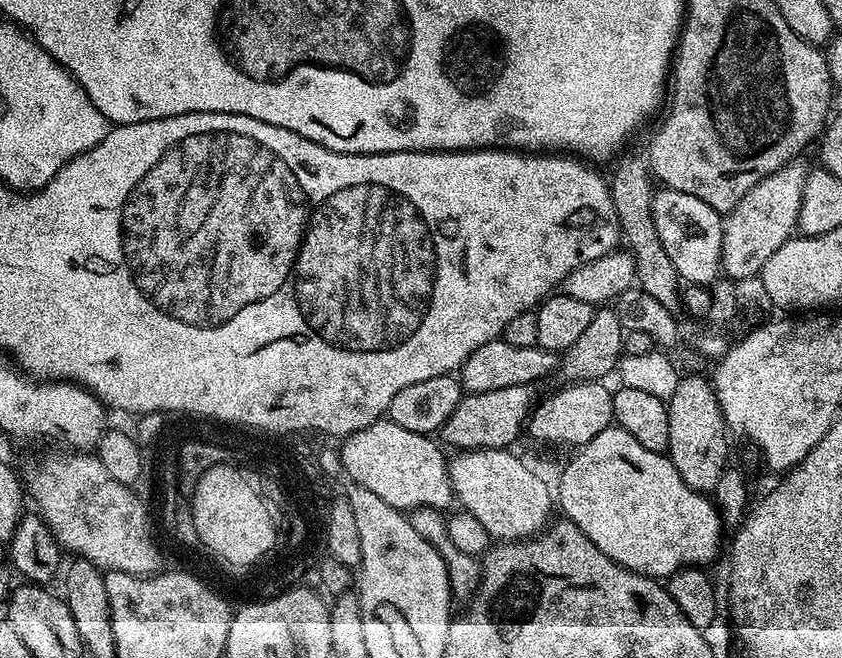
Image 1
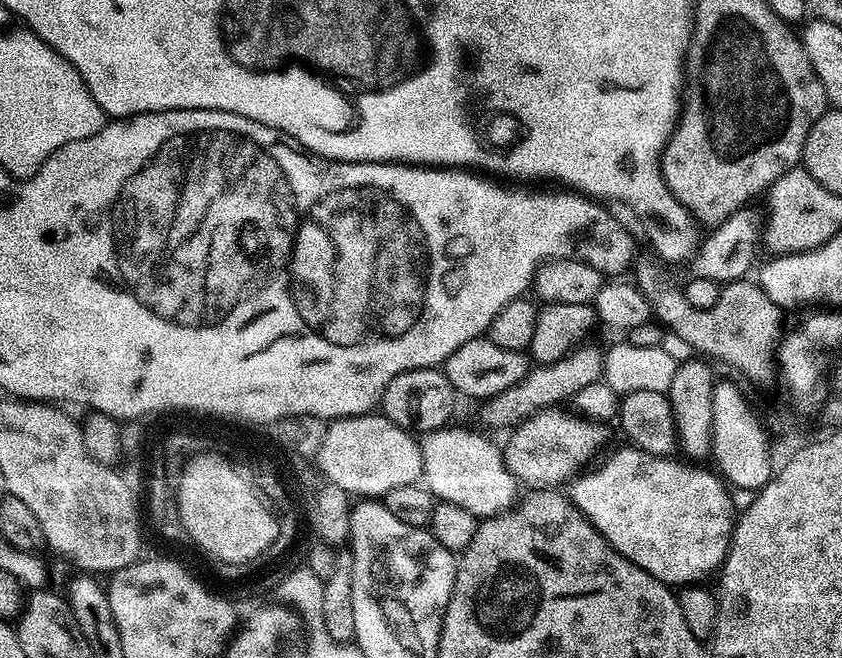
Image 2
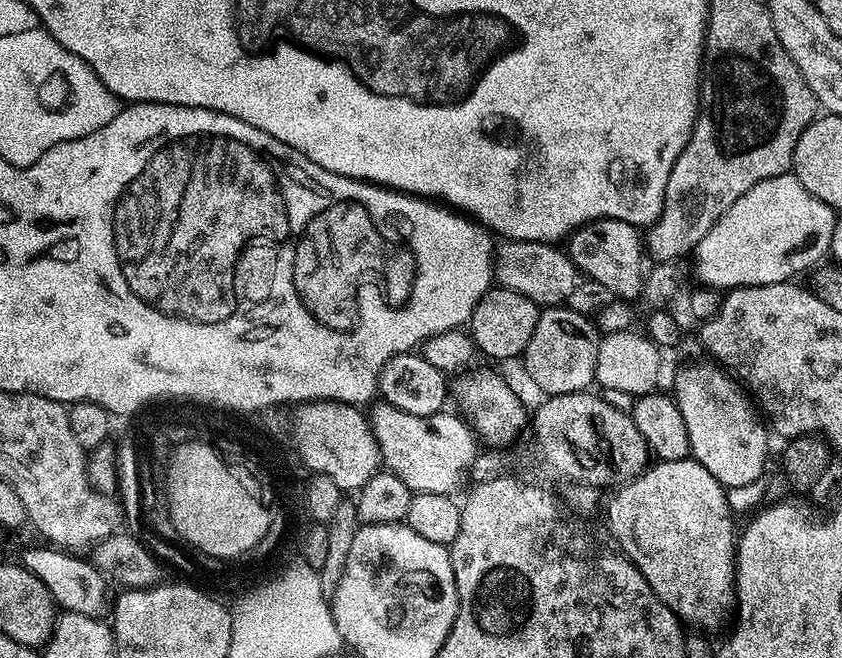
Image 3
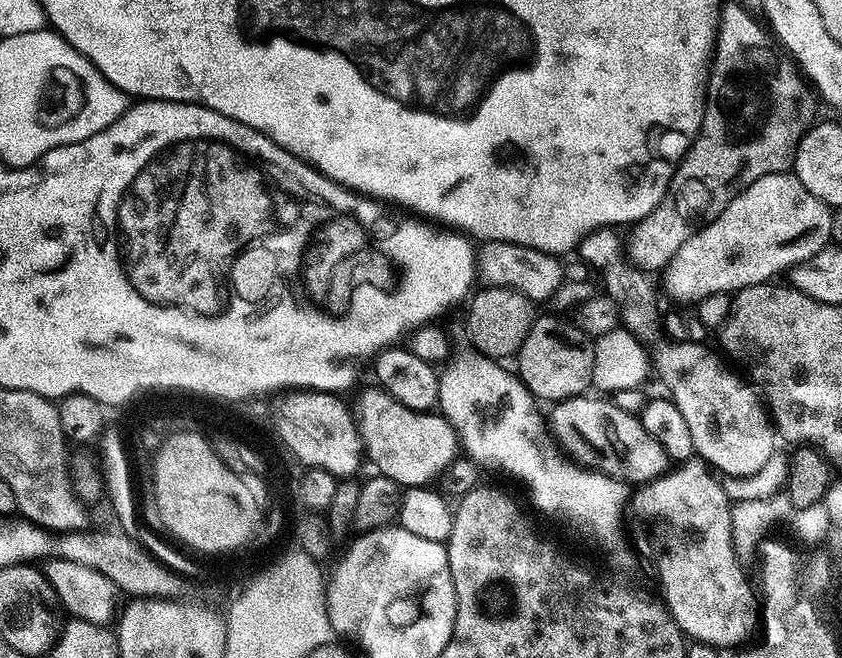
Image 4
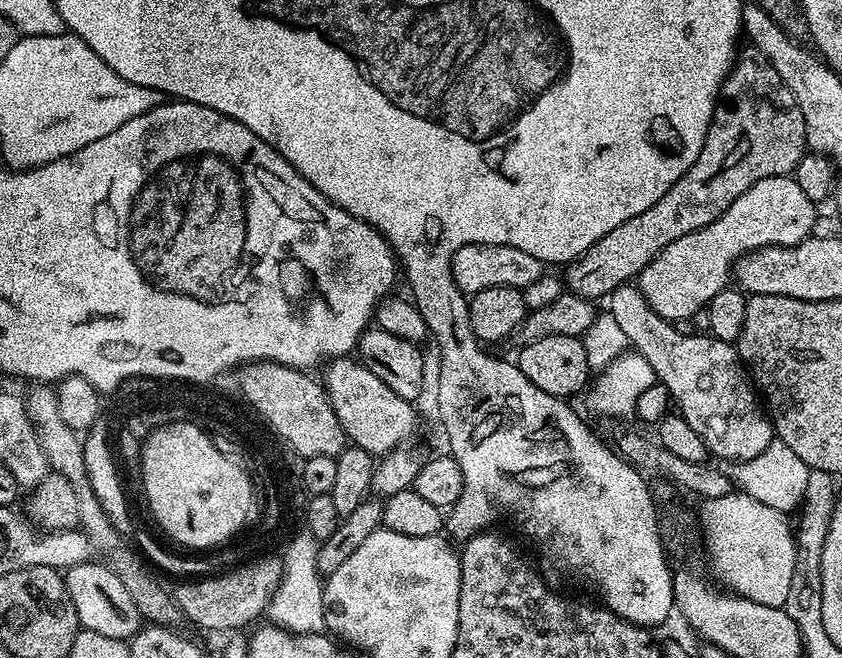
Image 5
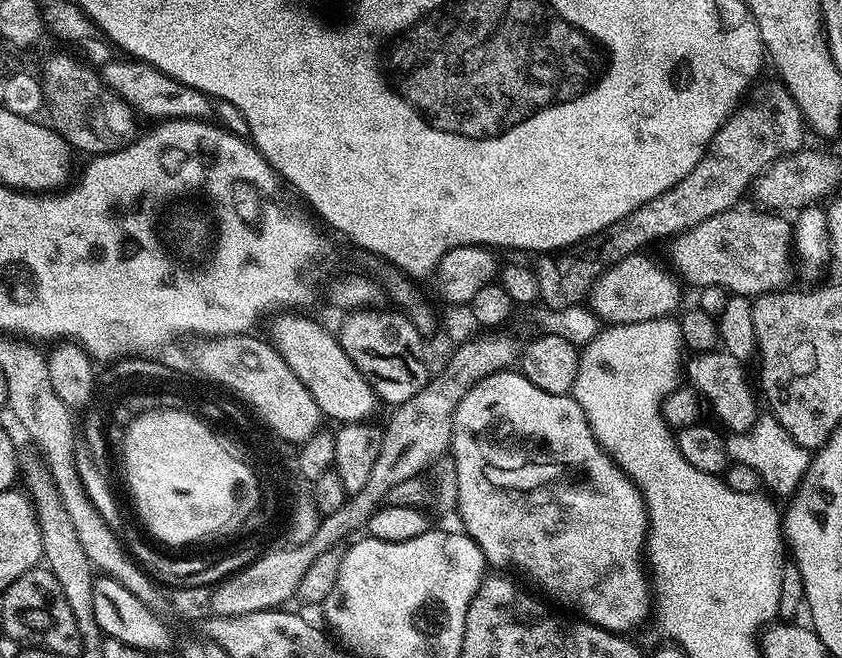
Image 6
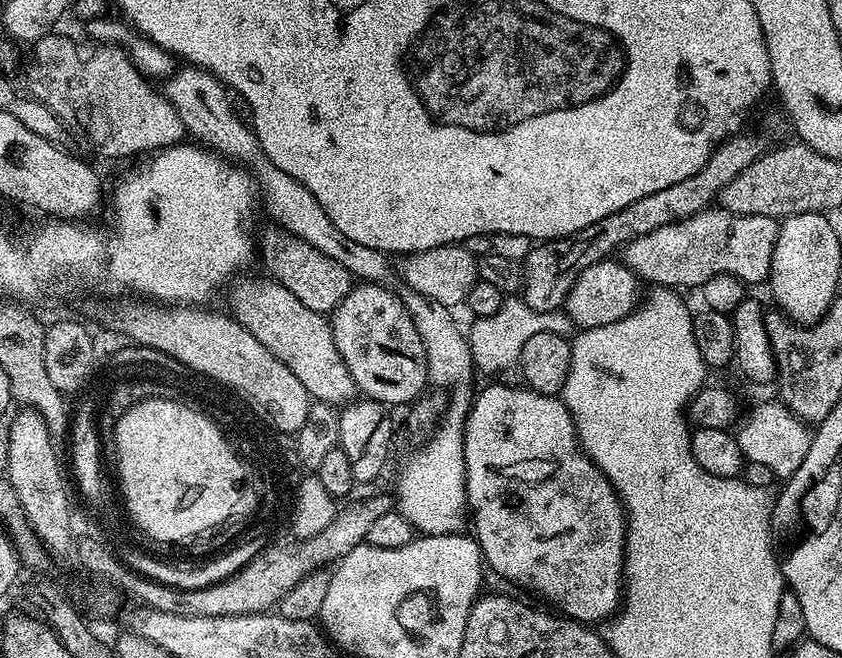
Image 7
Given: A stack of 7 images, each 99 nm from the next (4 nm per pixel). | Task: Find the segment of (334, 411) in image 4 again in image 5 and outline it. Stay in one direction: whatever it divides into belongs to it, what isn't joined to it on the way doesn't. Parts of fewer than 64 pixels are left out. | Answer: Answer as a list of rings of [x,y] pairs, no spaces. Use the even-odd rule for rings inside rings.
[[[285,364],[254,366],[244,374],[246,395],[252,396],[256,405],[261,406],[261,411],[267,414],[268,420],[272,420],[272,424],[276,424],[276,428],[280,428],[280,432],[284,432],[284,436],[288,436],[288,440],[292,440],[292,444],[300,448],[305,458],[337,457],[344,451],[346,447],[344,431],[338,422],[338,414],[334,414],[328,401],[328,394],[319,379],[311,380],[308,377],[311,375],[307,371],[291,368]]]

